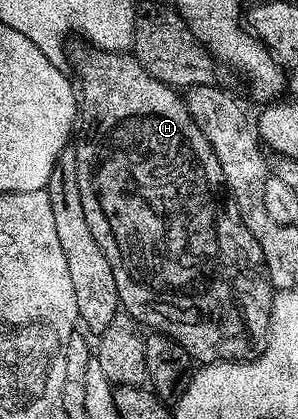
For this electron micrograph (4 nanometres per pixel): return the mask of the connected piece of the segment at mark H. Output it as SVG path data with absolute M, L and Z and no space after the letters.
M82 44L70 51L69 58L75 61L77 78L77 94L81 99L81 130L83 135L74 143L77 156L77 188L81 192L81 208L85 208L85 220L89 224L89 232L93 232L93 240L101 244L101 252L105 252L105 260L109 260L109 268L113 268L113 280L117 280L117 296L119 305L130 314L136 322L152 331L167 334L189 357L199 364L208 362L250 362L259 357L267 346L267 332L271 328L271 302L273 287L271 277L267 274L267 265L263 262L261 244L245 228L241 220L241 212L236 210L227 192L227 184L223 180L221 164L201 128L193 120L184 95L176 87L167 86L127 52L100 50Z

